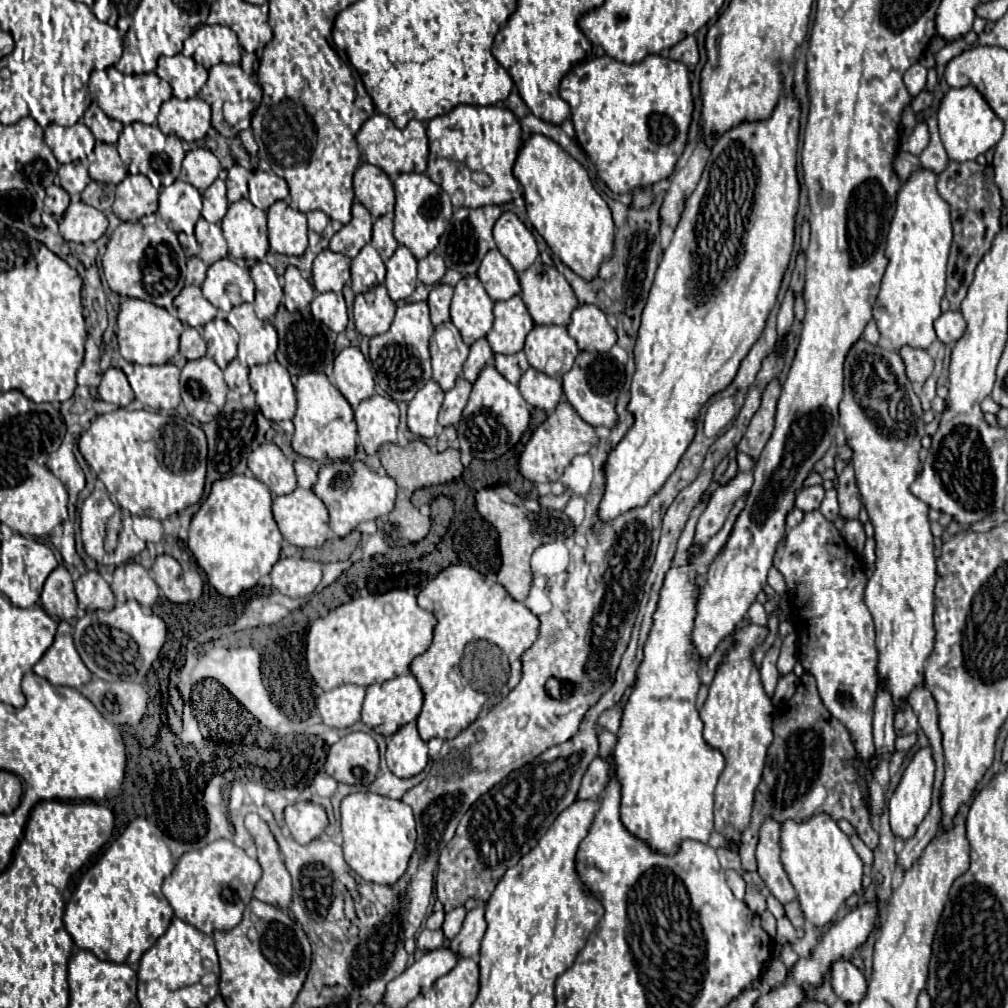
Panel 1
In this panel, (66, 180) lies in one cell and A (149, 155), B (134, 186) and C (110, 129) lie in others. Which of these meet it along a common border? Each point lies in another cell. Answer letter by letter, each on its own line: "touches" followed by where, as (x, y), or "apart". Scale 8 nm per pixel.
A: apart
B: apart
C: apart

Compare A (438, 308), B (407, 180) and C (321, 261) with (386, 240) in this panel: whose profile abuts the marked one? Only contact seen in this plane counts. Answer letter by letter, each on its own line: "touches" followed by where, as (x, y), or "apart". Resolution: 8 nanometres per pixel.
A: apart
B: touches (393, 230)
C: apart

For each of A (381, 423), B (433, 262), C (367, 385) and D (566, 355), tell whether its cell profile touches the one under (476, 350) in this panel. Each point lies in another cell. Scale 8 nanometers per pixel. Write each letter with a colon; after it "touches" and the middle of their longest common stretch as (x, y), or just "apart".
A: apart
B: apart
C: apart
D: apart

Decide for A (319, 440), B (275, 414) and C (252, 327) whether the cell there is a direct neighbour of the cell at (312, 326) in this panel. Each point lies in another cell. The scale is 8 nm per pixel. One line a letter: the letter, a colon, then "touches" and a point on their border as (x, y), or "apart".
A: touches (310, 371)
B: touches (283, 367)
C: touches (277, 337)

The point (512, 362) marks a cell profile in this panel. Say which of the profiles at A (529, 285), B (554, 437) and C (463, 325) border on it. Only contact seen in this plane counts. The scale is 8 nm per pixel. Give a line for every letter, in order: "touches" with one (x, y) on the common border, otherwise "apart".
A: apart
B: apart
C: apart

